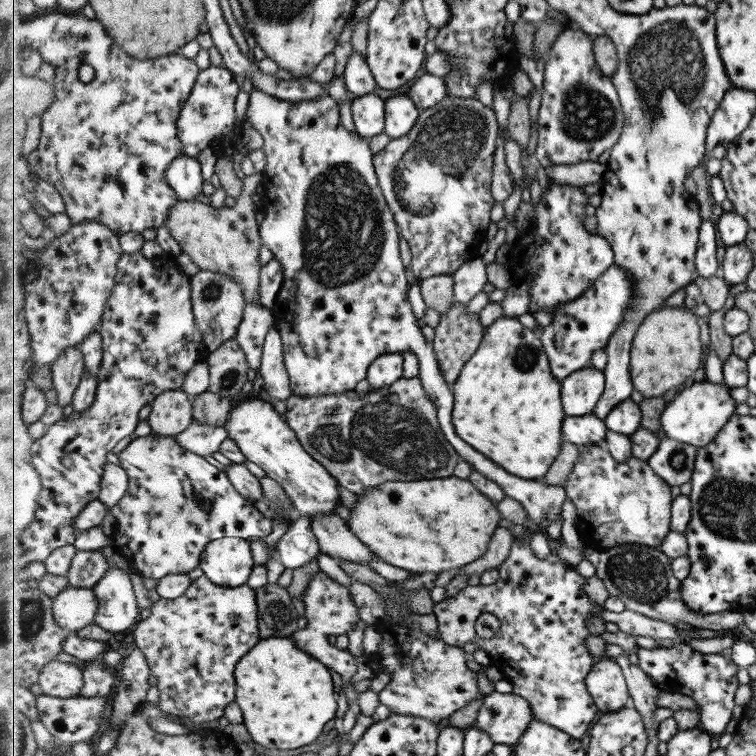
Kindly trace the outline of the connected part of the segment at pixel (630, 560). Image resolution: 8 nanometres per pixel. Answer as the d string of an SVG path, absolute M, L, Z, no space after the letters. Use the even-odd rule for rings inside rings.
M638 543L615 545L611 550L599 552L599 562L593 564L597 566L597 576L603 580L611 596L617 596L627 610L634 610L649 618L663 620L673 625L677 622L687 622L691 627L721 630L733 634L739 624L745 624L745 616L741 611L705 614L689 608L683 601L682 580L673 572L672 558L661 548Z

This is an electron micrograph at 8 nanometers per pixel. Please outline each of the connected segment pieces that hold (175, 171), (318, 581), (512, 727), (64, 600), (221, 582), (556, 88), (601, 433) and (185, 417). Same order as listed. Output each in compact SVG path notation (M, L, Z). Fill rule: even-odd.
M187 154L171 162L167 169L167 180L183 201L192 201L203 190L201 162Z
M321 571L311 580L311 584L309 584L305 596L303 596L303 602L308 609L309 624L304 629L299 629L292 634L295 642L299 644L299 648L303 648L315 659L322 661L327 667L337 672L343 680L355 676L357 670L359 670L356 657L347 649L339 649L333 644L329 644L329 640L327 640L329 634L339 636L339 634L347 634L349 630L357 629L357 623L361 621L359 610L351 599L348 586L338 584Z
M493 691L485 697L473 726L490 734L495 744L514 746L535 718L531 704L523 696Z
M67 587L54 598L55 620L69 632L93 624L99 610L99 597L93 588Z
M243 538L215 540L202 554L204 575L219 586L247 585L256 565L252 544Z
M570 25L555 40L544 65L535 155L545 168L557 164L597 162L601 154L618 144L625 130L622 101L610 76L598 65L594 37Z
M566 415L562 427L563 439L568 443L578 445L601 444L606 439L608 429L597 415L571 417Z
M182 388L161 394L151 406L147 422L154 434L176 437L194 421L193 398Z

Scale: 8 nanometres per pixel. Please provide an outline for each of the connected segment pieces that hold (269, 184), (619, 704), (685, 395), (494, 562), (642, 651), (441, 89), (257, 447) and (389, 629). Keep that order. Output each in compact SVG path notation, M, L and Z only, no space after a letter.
M255 89L249 94L245 113L264 139L263 149L267 157L263 195L265 216L260 224L260 234L263 244L273 251L283 265L285 283L277 297L273 314L275 327L282 334L284 359L293 393L311 397L354 391L361 380L367 379L370 364L379 356L401 353L401 350L417 354L425 393L437 406L440 428L459 456L477 472L497 482L507 497L519 500L531 522L539 527L539 523L545 519L549 525L561 517L561 506L567 497L565 487L513 476L457 436L453 416L454 392L441 371L434 341L425 337L424 323L415 315L411 305L409 276L399 252L400 229L379 184L370 140L345 128L339 106L330 94L317 100L293 102Z
M605 658L593 668L586 679L587 688L603 714L619 712L632 704L628 682L618 662Z
M707 380L699 382L689 382L682 389L678 390L677 398L672 400L666 410L661 415L661 427L663 433L678 442L691 444L696 447L706 447L707 444L714 443L714 439L722 431L730 420L731 415L735 415L737 406L735 400L731 398L731 388L727 384L713 384Z
M499 527L494 533L494 539L491 541L485 555L475 560L473 564L469 564L467 570L460 570L457 575L461 575L463 571L467 571L469 575L475 574L475 572L483 574L489 569L499 568L509 557L514 538L507 528Z
M676 642L672 647L636 648L638 665L662 691L693 697L701 707L701 727L714 735L725 732L725 726L733 718L735 692L739 688L739 666L726 653L702 654L691 646Z
M424 74L411 85L408 94L418 105L420 112L423 112L445 99L448 96L448 89L443 78Z
M265 394L235 399L234 408L224 428L249 461L263 469L266 477L281 483L283 490L287 491L293 505L297 507L299 516L313 518L313 515L321 512L335 513L335 504L341 503L340 482L303 448L298 434L287 424L285 416L275 410L273 401Z
M419 573L407 577L405 582L397 581L397 595L384 599L387 608L387 618L379 623L383 627L383 645L381 651L369 656L369 662L378 665L378 673L390 673L391 683L379 693L382 704L386 705L391 714L405 716L421 716L433 722L441 722L450 718L455 712L461 711L479 698L478 672L473 672L467 666L467 651L459 645L451 645L437 637L425 634L421 628L414 628L413 622L405 621L414 618L416 612L405 601L409 592L426 590L425 580Z

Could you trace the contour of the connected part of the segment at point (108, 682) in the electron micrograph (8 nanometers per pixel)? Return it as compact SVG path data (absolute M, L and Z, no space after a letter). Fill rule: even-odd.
M93 661L84 664L84 686L79 697L108 696L112 695L116 685L113 678L113 670L109 669L101 661Z

